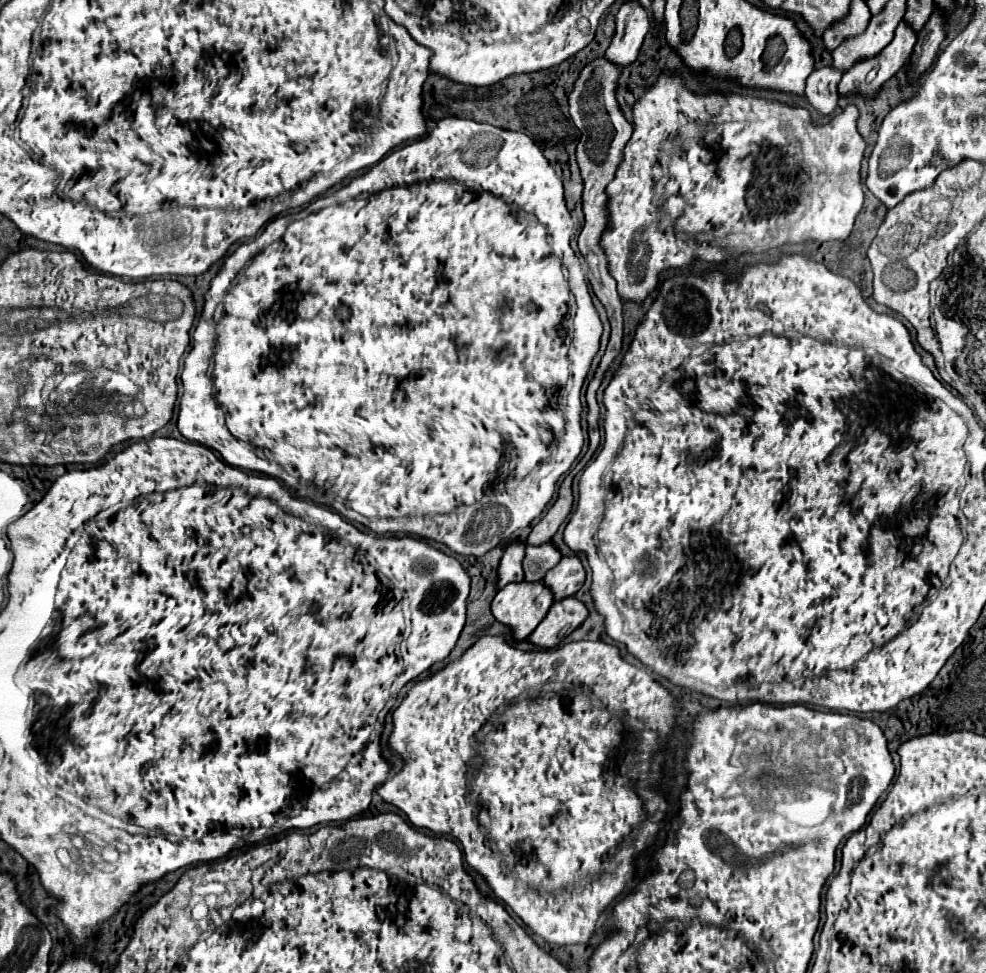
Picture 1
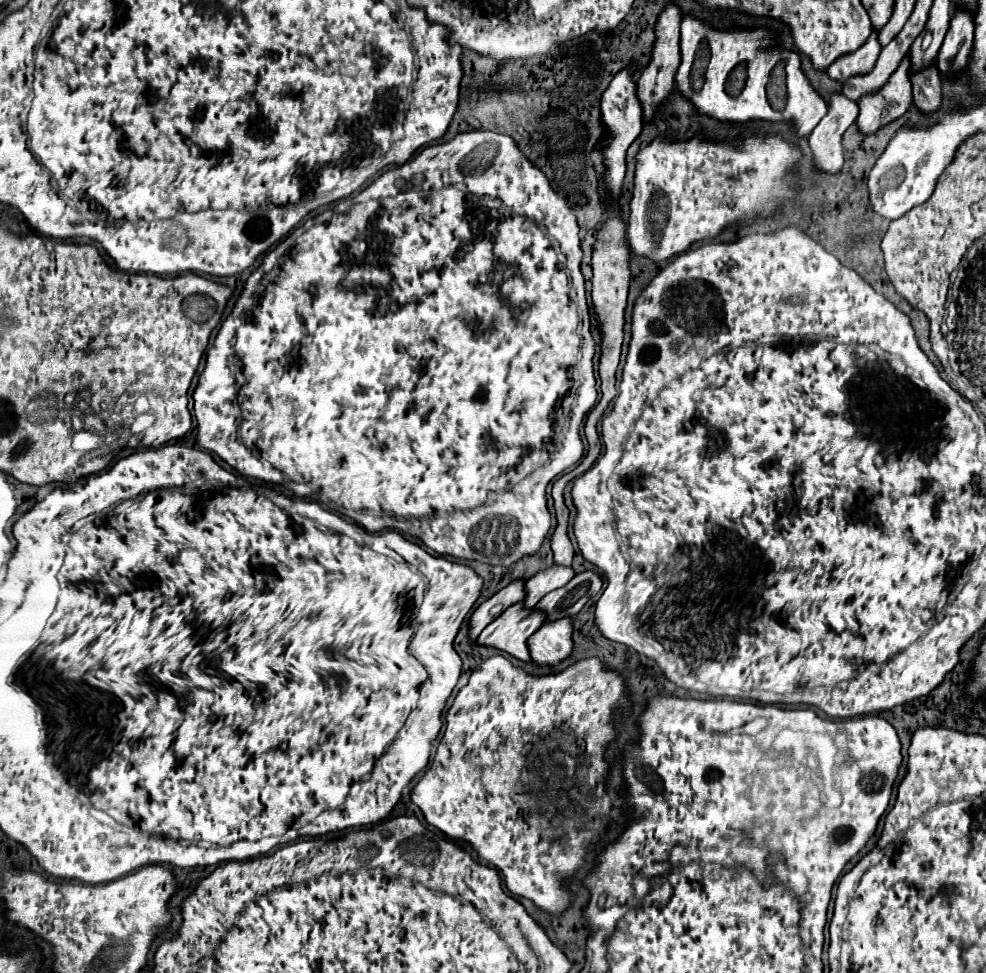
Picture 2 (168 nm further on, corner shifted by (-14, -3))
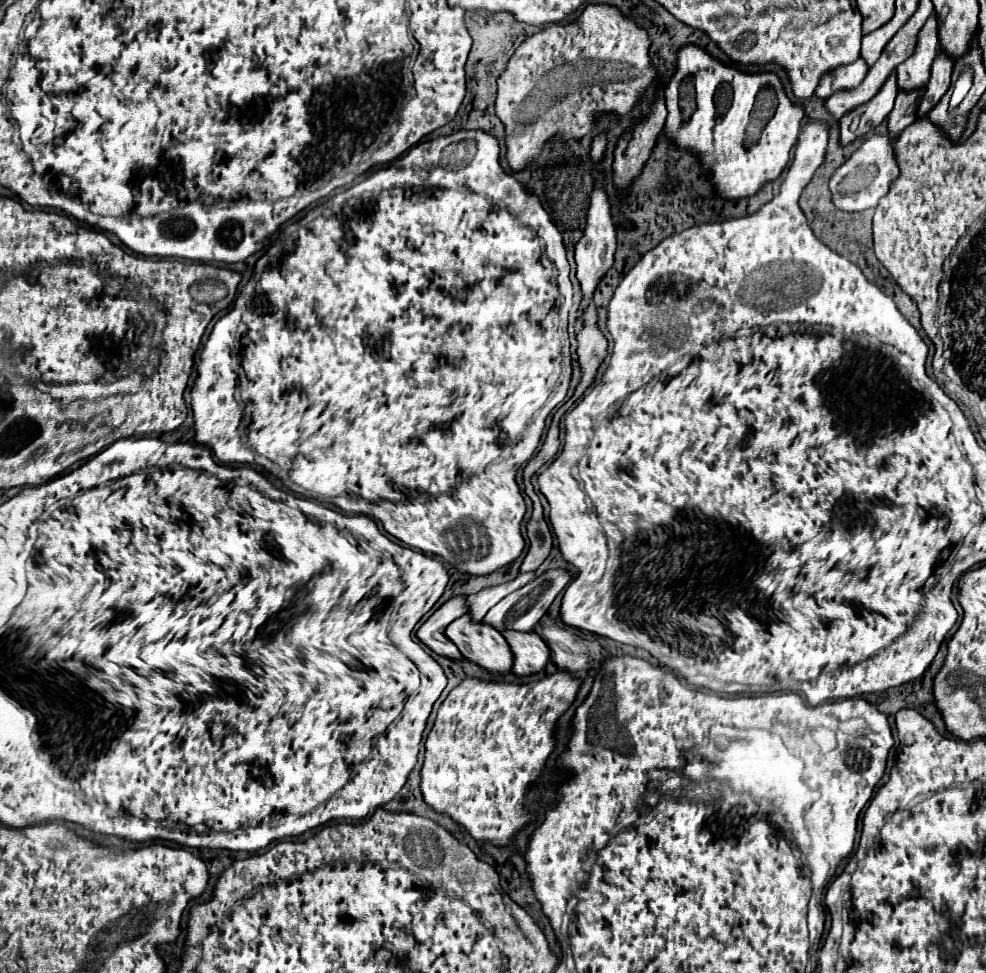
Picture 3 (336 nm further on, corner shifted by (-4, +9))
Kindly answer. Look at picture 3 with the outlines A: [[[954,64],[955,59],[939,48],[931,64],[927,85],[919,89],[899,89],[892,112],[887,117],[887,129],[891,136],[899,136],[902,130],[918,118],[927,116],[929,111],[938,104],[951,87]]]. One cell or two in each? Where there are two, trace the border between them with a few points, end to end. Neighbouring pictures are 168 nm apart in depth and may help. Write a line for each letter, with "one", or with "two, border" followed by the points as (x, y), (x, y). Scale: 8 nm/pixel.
A: two, border (925, 87), (925, 92), (917, 109), (918, 117)

